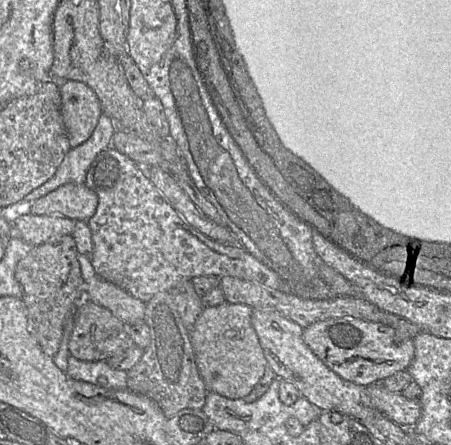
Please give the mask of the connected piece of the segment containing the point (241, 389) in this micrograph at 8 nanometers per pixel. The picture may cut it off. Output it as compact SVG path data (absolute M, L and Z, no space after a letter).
M226 301L216 307L204 308L190 330L195 361L208 391L236 400L249 395L265 373L268 365L252 326L253 309L244 304Z

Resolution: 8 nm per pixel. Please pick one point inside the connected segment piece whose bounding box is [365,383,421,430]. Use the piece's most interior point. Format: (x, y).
(405, 413)

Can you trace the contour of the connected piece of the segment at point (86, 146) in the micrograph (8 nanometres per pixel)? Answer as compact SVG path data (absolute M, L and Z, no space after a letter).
M103 114L90 137L82 145L71 149L53 177L26 195L23 202L34 202L65 184L84 184L91 163L100 152L111 147L116 130L117 127L112 119Z

